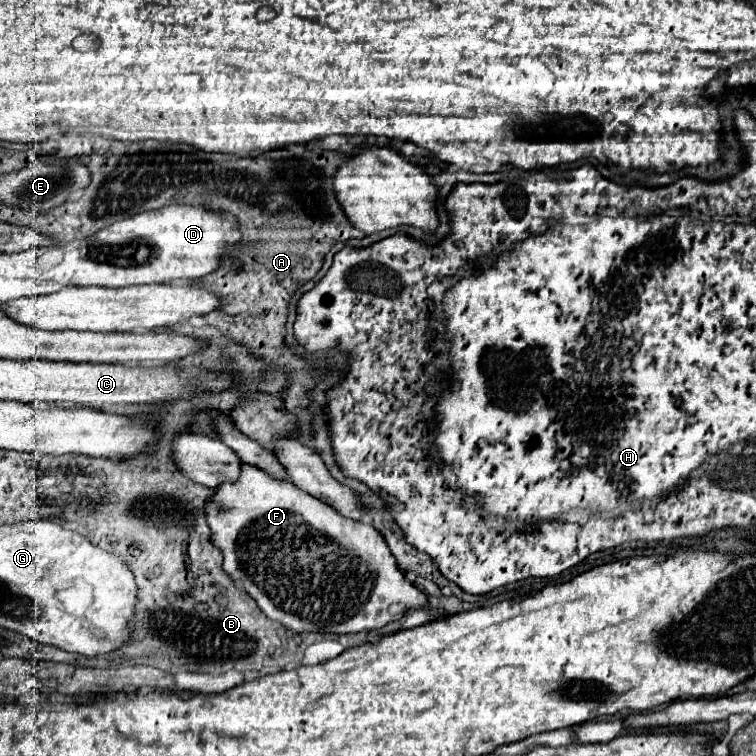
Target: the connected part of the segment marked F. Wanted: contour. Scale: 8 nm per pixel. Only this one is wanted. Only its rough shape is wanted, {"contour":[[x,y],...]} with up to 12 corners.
{"contour":[[245,464],[207,500],[225,572],[293,632],[427,596],[373,526]]}

